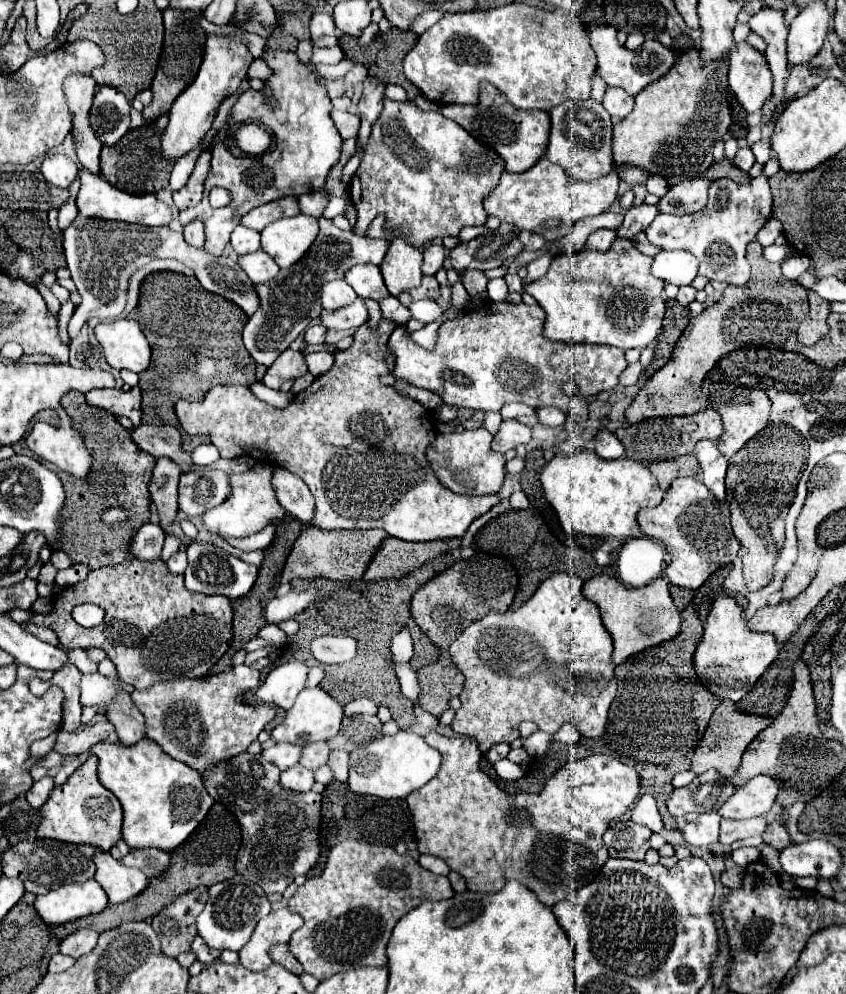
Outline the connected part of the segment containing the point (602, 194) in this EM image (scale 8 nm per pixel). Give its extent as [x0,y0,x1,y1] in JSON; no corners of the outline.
[484,158,618,240]

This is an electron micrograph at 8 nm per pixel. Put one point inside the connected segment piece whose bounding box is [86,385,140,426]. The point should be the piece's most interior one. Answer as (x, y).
(121, 403)

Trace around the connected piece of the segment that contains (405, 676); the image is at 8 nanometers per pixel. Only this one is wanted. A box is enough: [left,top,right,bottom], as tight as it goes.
[396,666,420,704]

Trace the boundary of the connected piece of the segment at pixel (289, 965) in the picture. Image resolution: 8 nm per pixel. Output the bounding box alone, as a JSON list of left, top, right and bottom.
[270,944,304,974]

